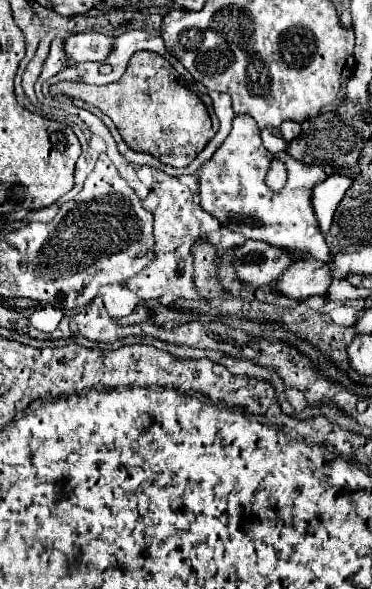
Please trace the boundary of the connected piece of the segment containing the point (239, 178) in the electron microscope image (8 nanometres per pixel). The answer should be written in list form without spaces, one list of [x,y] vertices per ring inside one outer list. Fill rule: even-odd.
[[[237,115],[233,119],[229,137],[201,167],[199,205],[223,227],[245,235],[245,239],[265,241],[297,259],[313,257],[317,261],[331,261],[329,247],[323,239],[311,207],[311,187],[325,177],[325,171],[317,165],[305,165],[301,161],[295,161],[293,157],[289,157],[289,153],[269,153],[261,143],[259,129],[253,117]],[[273,157],[281,159],[287,165],[289,173],[289,181],[279,193],[269,191],[265,185],[265,173]]]

